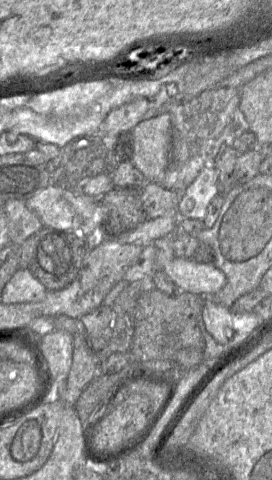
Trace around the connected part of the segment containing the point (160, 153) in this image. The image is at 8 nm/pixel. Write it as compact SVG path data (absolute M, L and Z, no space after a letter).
M164 113L141 121L132 132L131 162L144 175L146 182L160 182L170 160L171 115Z

